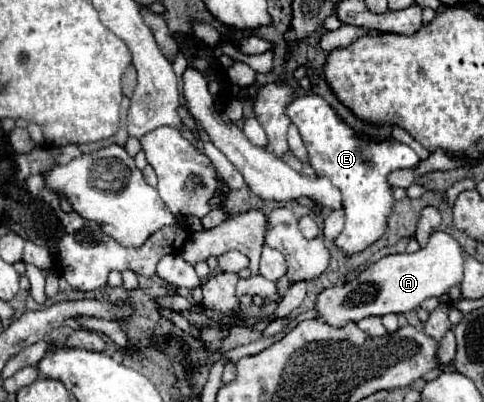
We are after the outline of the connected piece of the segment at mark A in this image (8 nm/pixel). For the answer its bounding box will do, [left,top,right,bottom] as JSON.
[316,232,464,326]

